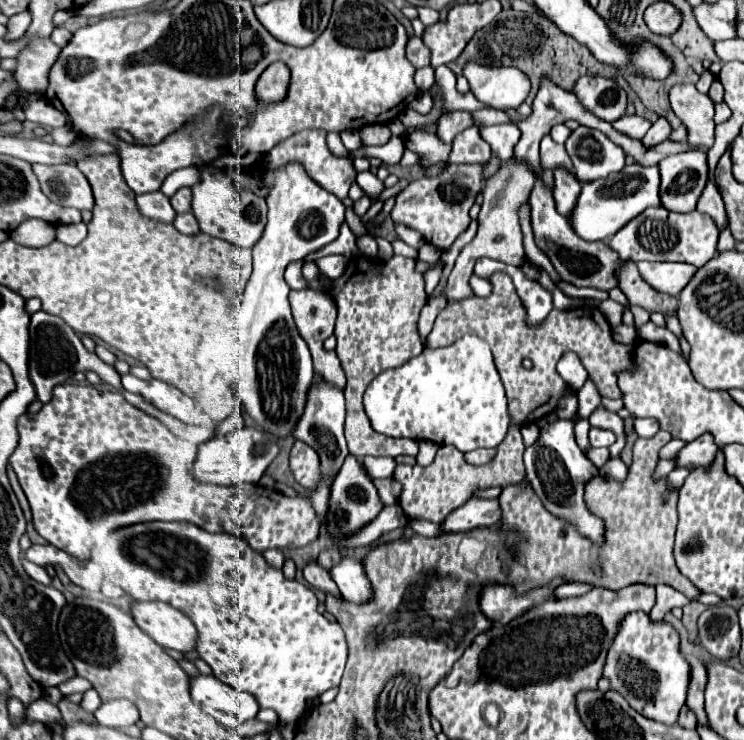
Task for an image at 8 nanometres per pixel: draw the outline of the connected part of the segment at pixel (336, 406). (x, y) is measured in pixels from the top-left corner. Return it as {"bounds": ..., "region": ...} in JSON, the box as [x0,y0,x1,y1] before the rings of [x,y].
{"bounds":[295,380,347,520],"region":[[[323,380],[321,384],[311,384],[309,392],[307,392],[307,408],[303,412],[303,416],[299,418],[299,424],[295,426],[295,438],[309,444],[311,448],[317,450],[317,454],[321,456],[321,470],[327,476],[323,480],[323,484],[311,492],[311,504],[317,512],[317,516],[321,520],[325,520],[325,512],[327,512],[327,498],[329,498],[329,486],[333,476],[339,472],[343,466],[347,452],[347,444],[345,444],[345,436],[343,436],[343,422],[345,422],[345,398],[343,398],[343,390],[339,390],[335,384]]]}

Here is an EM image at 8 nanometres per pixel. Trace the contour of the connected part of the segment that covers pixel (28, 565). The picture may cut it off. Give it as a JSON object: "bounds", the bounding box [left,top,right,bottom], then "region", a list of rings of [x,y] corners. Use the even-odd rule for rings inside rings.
{"bounds":[23,560,51,586],"region":[[[23,560],[23,568],[25,568],[25,572],[27,572],[35,582],[45,584],[45,586],[49,586],[49,584],[51,584],[51,578],[49,578],[49,574],[45,572],[45,568],[43,568],[43,566],[37,566],[37,564],[29,562],[29,560]]]}

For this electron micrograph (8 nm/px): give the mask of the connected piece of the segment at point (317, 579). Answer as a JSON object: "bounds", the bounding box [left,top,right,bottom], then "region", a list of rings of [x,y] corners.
{"bounds":[303,562,339,596],"region":[[[309,562],[309,564],[303,568],[303,576],[305,576],[305,580],[307,580],[311,586],[315,586],[315,588],[319,588],[319,590],[323,590],[323,592],[329,592],[329,594],[339,596],[337,584],[331,580],[329,572],[327,572],[323,566],[319,566],[317,562]]]}

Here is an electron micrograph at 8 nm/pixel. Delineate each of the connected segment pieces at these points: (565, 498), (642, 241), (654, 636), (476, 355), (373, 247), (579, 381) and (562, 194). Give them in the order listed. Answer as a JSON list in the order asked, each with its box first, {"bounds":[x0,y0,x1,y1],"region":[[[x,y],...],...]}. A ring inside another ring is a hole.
[{"bounds":[525,418,603,544],"region":[[[539,418],[535,424],[539,424],[539,440],[525,448],[525,468],[527,468],[527,480],[531,482],[535,494],[541,498],[543,506],[559,516],[569,520],[577,526],[577,530],[601,544],[603,542],[603,520],[593,516],[585,502],[583,502],[583,488],[585,484],[597,476],[597,468],[585,458],[581,448],[575,442],[573,436],[573,422],[571,420],[555,420],[555,424],[547,424],[547,418]]]},{"bounds":[609,206,719,268],"region":[[[663,206],[659,208],[647,208],[647,212],[641,212],[623,228],[623,232],[617,232],[609,246],[619,254],[621,260],[649,260],[649,262],[687,262],[697,268],[707,264],[717,254],[717,238],[719,228],[711,220],[711,216],[701,212],[689,212],[689,214],[677,214],[669,212]]]},{"bounds":[603,612,689,724],"region":[[[633,612],[621,622],[621,630],[607,654],[607,664],[603,676],[611,680],[611,688],[617,690],[631,708],[635,708],[641,716],[651,718],[661,724],[675,724],[681,706],[685,704],[687,686],[689,686],[689,666],[687,660],[679,652],[679,634],[667,622],[651,622],[647,614]]]},{"bounds":[365,334,511,452],"region":[[[473,334],[463,336],[447,348],[425,348],[407,364],[381,372],[365,392],[365,412],[373,430],[391,438],[427,440],[453,444],[461,452],[495,448],[507,436],[511,416],[499,372],[493,364],[489,344]],[[485,390],[491,392],[483,426],[473,422],[473,408],[485,408]]]},{"bounds":[357,236,377,256],"region":[[[373,236],[357,238],[357,244],[359,244],[359,250],[363,250],[367,256],[377,256],[377,242]]]},{"bounds":[557,352,587,390],"region":[[[575,352],[563,354],[563,358],[557,364],[557,372],[575,390],[579,390],[587,380],[587,370],[583,368],[583,362],[579,360],[579,356]]]},{"bounds":[553,168,581,218],"region":[[[555,168],[553,178],[555,178],[553,180],[553,196],[555,196],[557,212],[567,218],[571,214],[571,208],[575,208],[575,200],[581,192],[581,182],[565,168]]]}]

